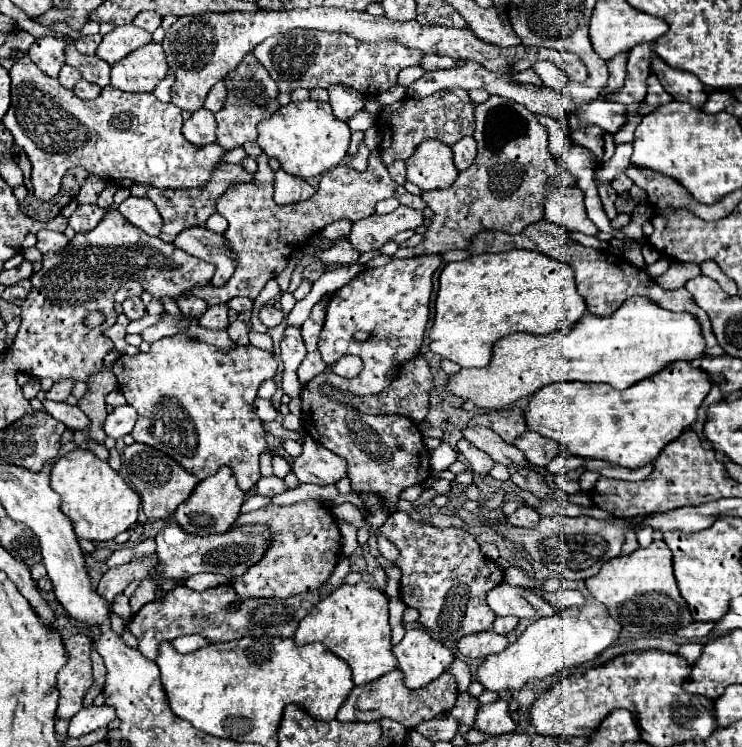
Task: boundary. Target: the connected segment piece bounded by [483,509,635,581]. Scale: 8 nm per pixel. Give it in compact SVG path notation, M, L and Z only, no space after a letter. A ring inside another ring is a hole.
M501 509L489 511L483 515L485 525L491 527L497 535L501 535L505 541L511 545L523 549L533 561L545 565L549 571L555 571L561 575L561 579L587 579L599 573L603 563L607 563L613 557L619 557L621 545L625 539L625 531L635 529L635 525L629 525L625 521L597 521L587 515L579 517L567 517L567 515L547 515L541 517L537 527L531 529L521 529L513 527L507 521L501 521ZM561 557L575 563L575 565L561 565Z

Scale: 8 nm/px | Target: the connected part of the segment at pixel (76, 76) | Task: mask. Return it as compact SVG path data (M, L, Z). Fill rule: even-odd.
M63 65L61 73L59 73L59 83L61 83L63 87L73 89L79 79L81 79L81 73L79 73L77 69L73 69L73 67L69 67L69 65Z

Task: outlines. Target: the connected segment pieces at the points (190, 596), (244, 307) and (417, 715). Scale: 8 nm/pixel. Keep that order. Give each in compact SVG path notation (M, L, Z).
M343 559L335 567L331 577L315 591L293 595L287 599L247 599L247 603L241 603L241 607L233 613L227 611L229 603L235 601L235 597L237 597L231 585L211 587L201 593L197 593L185 585L177 585L175 589L167 591L161 599L155 599L155 601L143 605L143 609L129 621L127 627L139 639L141 655L145 655L147 659L153 659L153 661L155 661L155 653L157 653L161 641L171 641L175 637L191 635L191 633L201 633L203 637L207 637L213 643L231 641L231 639L239 639L239 637L261 637L261 635L293 637L299 621L309 613L309 609L317 601L321 601L327 593L337 589L337 585L343 583L343 579L349 571L351 571L349 561Z
M233 297L231 301L227 301L227 307L241 313L241 311L251 311L253 309L253 301L247 297Z
M393 669L393 671L381 675L379 679L371 681L367 685L353 687L349 697L345 699L345 703L337 711L335 719L341 721L341 723L393 719L393 721L401 723L403 727L413 729L423 721L429 721L429 719L433 719L441 713L451 711L451 705L455 705L455 697L457 697L457 683L449 673L443 673L441 677L431 681L429 685L413 691L413 689L407 689L403 685L403 673L399 673L399 669Z

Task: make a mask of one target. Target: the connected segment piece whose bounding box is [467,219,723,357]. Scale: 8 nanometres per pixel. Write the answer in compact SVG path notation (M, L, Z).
M537 221L533 225L529 225L527 229L523 229L523 233L519 235L509 235L509 233L501 233L501 231L481 231L477 233L467 251L471 255L481 255L481 253L499 253L499 251L509 251L509 249L527 249L527 251L537 251L537 253L543 253L547 257L553 257L565 265L569 265L575 273L575 281L577 281L577 291L579 295L585 297L585 303L587 303L587 311L593 313L593 315L599 315L599 317L607 317L611 313L615 313L621 303L629 297L647 297L651 299L653 303L657 305L663 305L663 309L669 309L669 311L685 311L685 313L691 313L697 321L701 321L701 331L707 331L703 333L705 341L707 341L707 347L705 347L705 355L711 355L711 357L717 357L717 355L723 355L723 349L719 347L713 331L711 331L711 323L709 323L709 317L707 313L697 307L695 301L691 301L691 293L687 289L675 289L675 291L665 291L661 289L645 269L637 269L633 267L631 263L627 263L621 255L615 255L615 253L609 253L609 251L601 251L601 249L589 249L589 247L583 247L583 245L577 245L575 241L571 241L565 231L561 227L557 227L555 223L551 221Z

